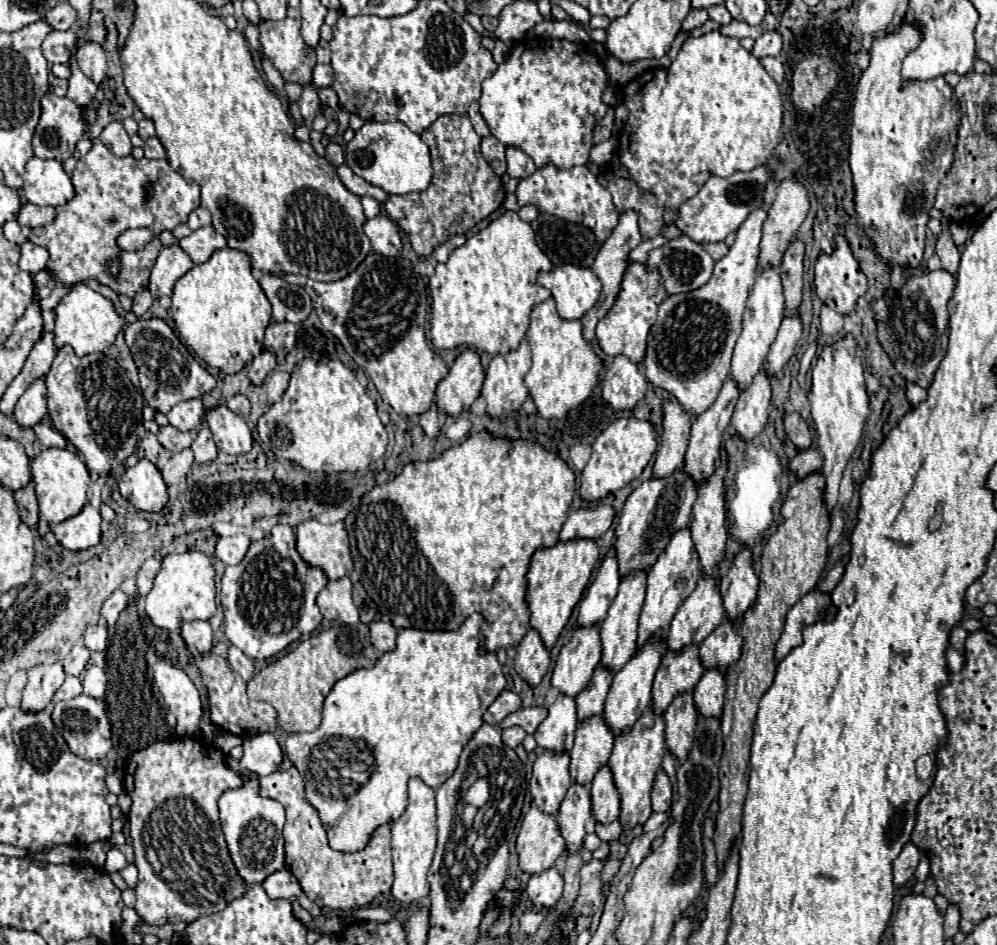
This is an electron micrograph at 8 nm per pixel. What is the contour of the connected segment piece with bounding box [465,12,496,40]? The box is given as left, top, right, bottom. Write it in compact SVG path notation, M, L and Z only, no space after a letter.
M468 12L465 16L465 20L481 35L481 36L487 36L492 38L493 40L496 40L496 37L493 33L488 32L481 23L481 18L475 14L472 14Z

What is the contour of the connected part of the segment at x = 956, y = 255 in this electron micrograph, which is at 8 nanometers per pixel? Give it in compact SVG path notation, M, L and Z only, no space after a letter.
M944 228L944 232L938 236L938 244L936 244L936 254L942 260L942 268L946 272L950 272L952 276L958 272L958 264L960 264L960 252L954 246L948 228Z

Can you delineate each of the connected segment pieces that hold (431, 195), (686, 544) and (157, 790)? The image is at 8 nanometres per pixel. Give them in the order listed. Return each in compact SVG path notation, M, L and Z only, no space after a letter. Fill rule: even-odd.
M466 114L440 116L420 138L428 144L432 154L434 176L424 192L412 192L404 196L390 196L384 204L388 216L410 236L412 248L428 256L442 240L470 230L480 220L488 218L502 206L506 190L500 176L492 172L490 164L480 154L480 136L474 132Z
M680 528L676 536L668 542L664 552L658 556L656 564L648 572L648 586L646 586L646 602L640 614L640 626L638 626L638 646L644 644L654 634L666 636L668 624L672 616L676 614L678 606L688 598L688 594L696 588L696 580L700 578L700 558L692 544L690 528Z
M192 738L156 742L132 754L124 778L124 790L132 798L130 838L134 846L134 866L138 868L134 910L140 918L162 918L162 926L170 922L190 922L222 910L228 902L246 892L246 884L230 860L218 820L218 798L230 788L240 788L244 782L246 780L238 772L228 768L220 750L204 746Z

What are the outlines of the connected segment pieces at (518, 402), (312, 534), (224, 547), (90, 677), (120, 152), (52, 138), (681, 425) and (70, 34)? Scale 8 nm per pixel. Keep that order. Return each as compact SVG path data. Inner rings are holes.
M522 340L516 350L492 358L482 386L488 416L498 418L512 414L524 404L528 398L524 376L530 370L530 364L530 346L526 340Z
M306 520L298 524L296 550L306 564L320 568L328 580L342 578L352 570L348 534L342 522L320 524L318 520Z
M236 534L236 536L228 536L228 538L220 538L218 544L216 544L216 556L226 564L226 566L232 566L232 564L238 564L244 554L248 552L252 540L250 536L246 534Z
M86 666L82 686L84 686L84 694L88 694L92 698L102 698L104 690L106 690L106 674L104 674L104 670L98 668L98 666Z
M112 122L108 124L108 128L104 128L104 132L100 134L100 142L112 150L116 156L128 156L132 152L132 144L130 144L130 136L126 134L122 122Z
M46 94L42 100L42 116L40 116L40 122L36 126L36 132L34 132L34 138L32 138L32 148L34 148L34 154L38 158L54 158L58 162L64 162L66 158L72 156L74 148L76 148L76 142L88 132L90 124L86 120L86 110L88 108L80 108L78 104L72 104L72 100L68 98L58 98L56 94Z
M668 398L662 402L662 442L656 452L656 460L652 466L652 474L658 478L670 476L684 464L684 454L688 446L690 422L692 416L682 408L676 398Z
M74 28L66 30L66 32L54 30L42 42L42 50L44 50L44 56L46 56L48 64L68 62L74 46L76 46L76 30Z

